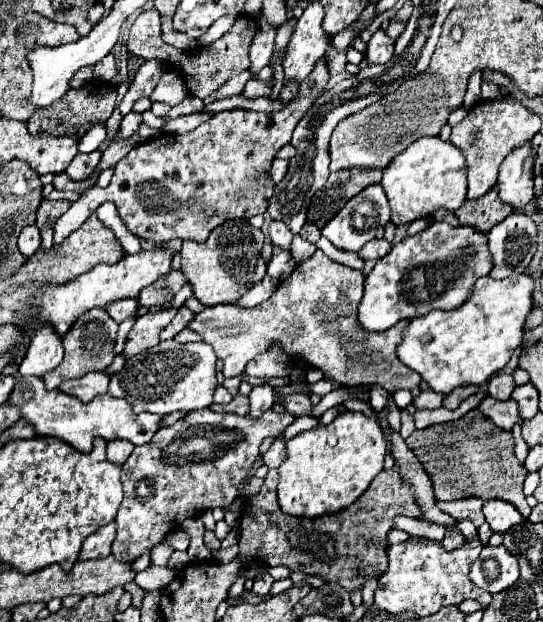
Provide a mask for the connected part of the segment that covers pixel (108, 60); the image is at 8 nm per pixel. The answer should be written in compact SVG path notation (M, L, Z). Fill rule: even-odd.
M108 54L100 62L94 64L94 78L98 80L112 80L116 76L116 66L114 66L114 56Z

